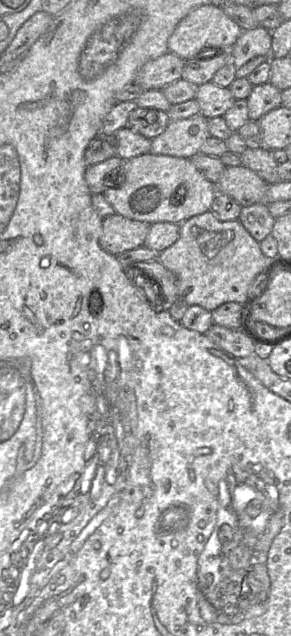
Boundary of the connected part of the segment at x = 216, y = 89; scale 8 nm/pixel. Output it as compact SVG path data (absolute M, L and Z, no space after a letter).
M213 82L198 86L195 96L200 113L206 118L223 117L235 102L230 90Z

